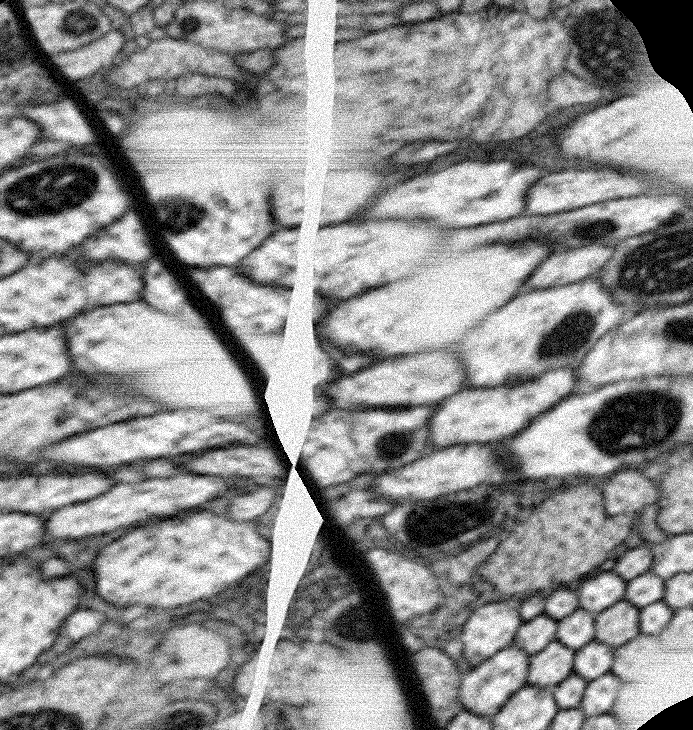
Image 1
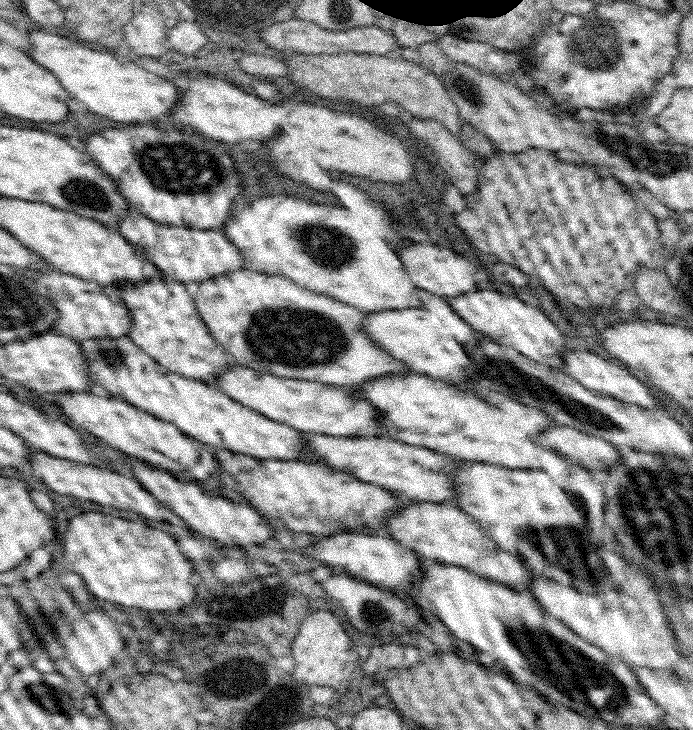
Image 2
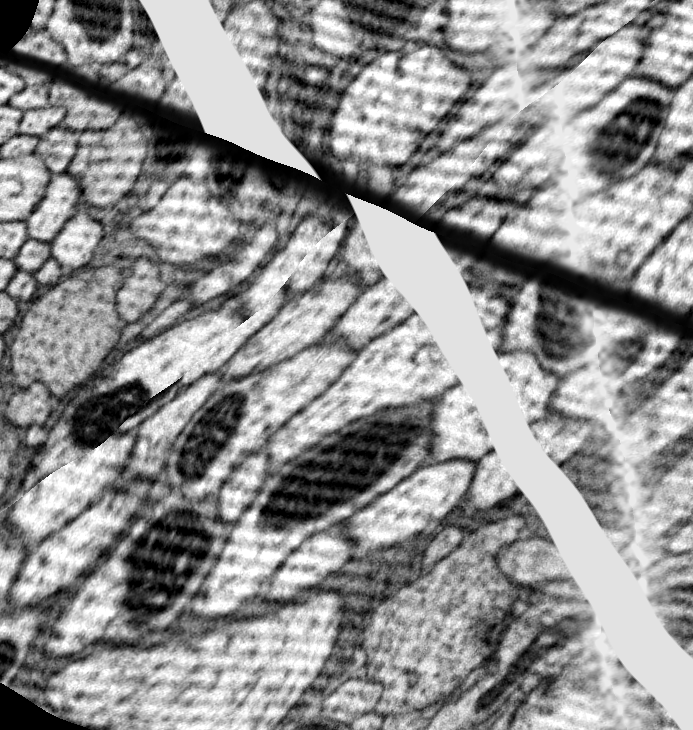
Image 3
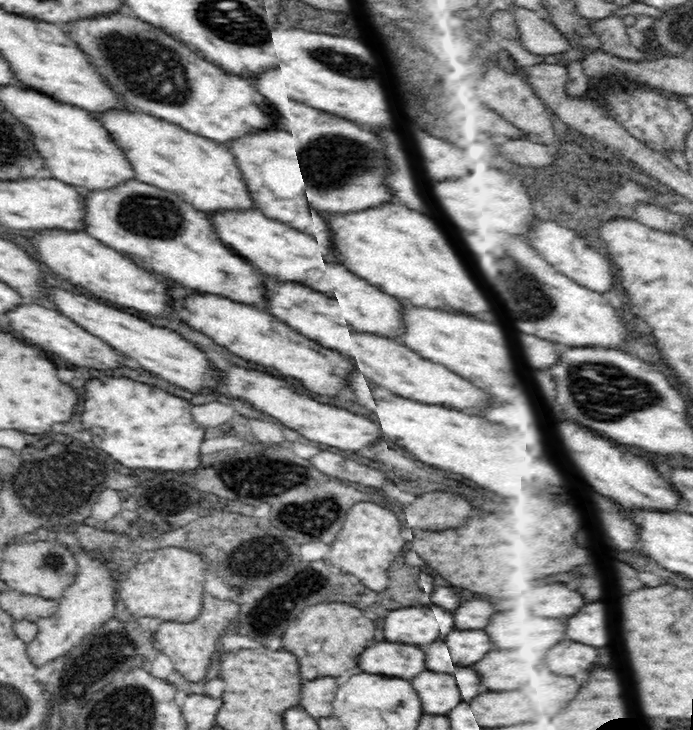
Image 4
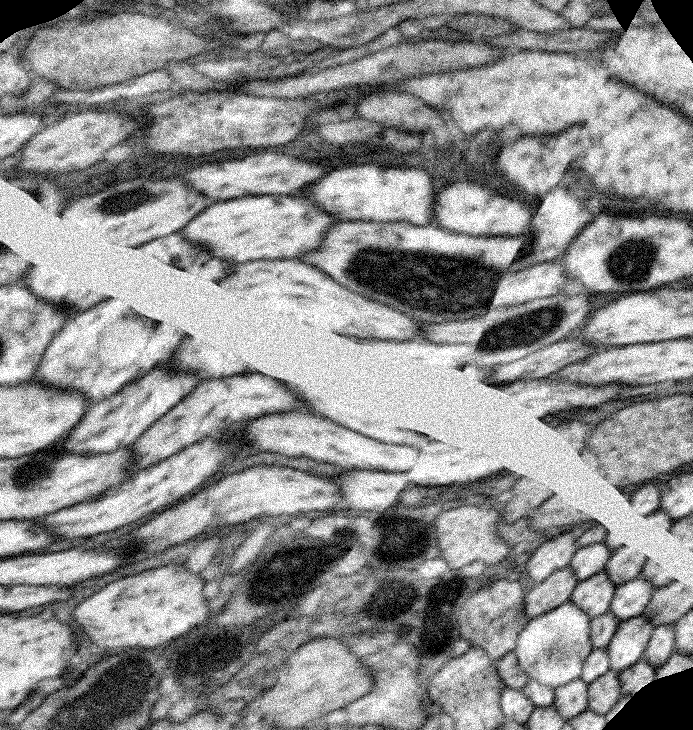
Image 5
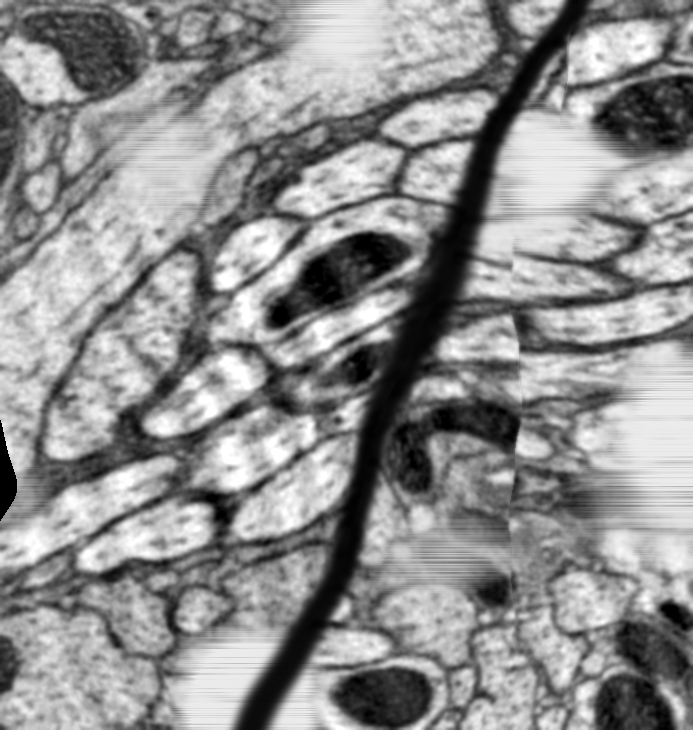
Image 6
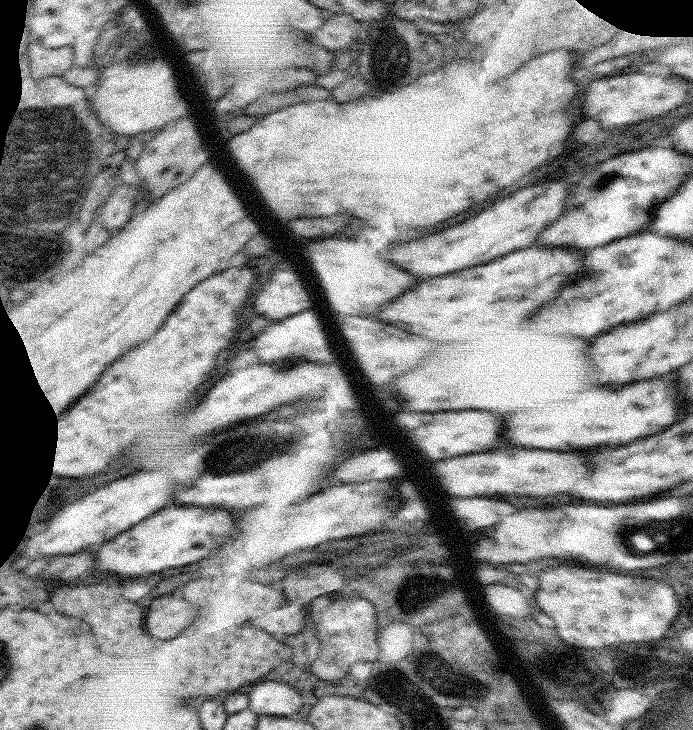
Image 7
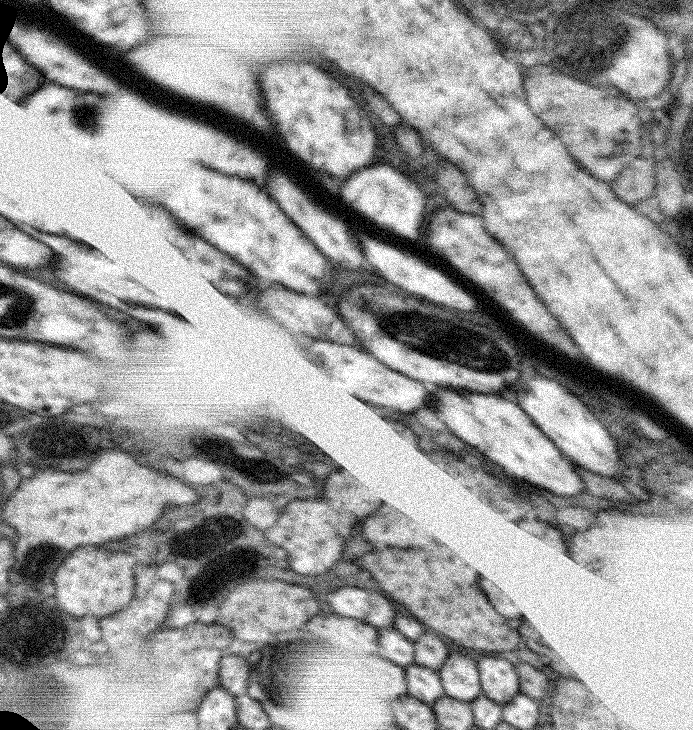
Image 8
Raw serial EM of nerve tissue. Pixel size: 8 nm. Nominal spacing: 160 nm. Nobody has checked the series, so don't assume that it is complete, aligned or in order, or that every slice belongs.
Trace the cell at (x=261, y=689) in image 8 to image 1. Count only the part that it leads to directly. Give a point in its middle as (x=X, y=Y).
(x=531, y=713)

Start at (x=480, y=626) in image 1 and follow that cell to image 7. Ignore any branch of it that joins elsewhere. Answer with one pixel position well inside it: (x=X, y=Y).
(x=268, y=698)

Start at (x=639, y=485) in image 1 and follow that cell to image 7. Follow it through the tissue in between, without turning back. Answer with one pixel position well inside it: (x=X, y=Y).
(x=164, y=618)

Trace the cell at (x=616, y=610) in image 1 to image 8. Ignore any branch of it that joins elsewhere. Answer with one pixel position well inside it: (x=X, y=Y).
(x=454, y=715)

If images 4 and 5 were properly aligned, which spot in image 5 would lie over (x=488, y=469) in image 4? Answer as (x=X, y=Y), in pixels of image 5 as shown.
(x=564, y=402)

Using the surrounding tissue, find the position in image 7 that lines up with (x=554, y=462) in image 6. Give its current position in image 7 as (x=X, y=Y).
(x=518, y=618)

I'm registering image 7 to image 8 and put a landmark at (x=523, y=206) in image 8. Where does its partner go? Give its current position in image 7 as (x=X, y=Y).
(x=205, y=247)

